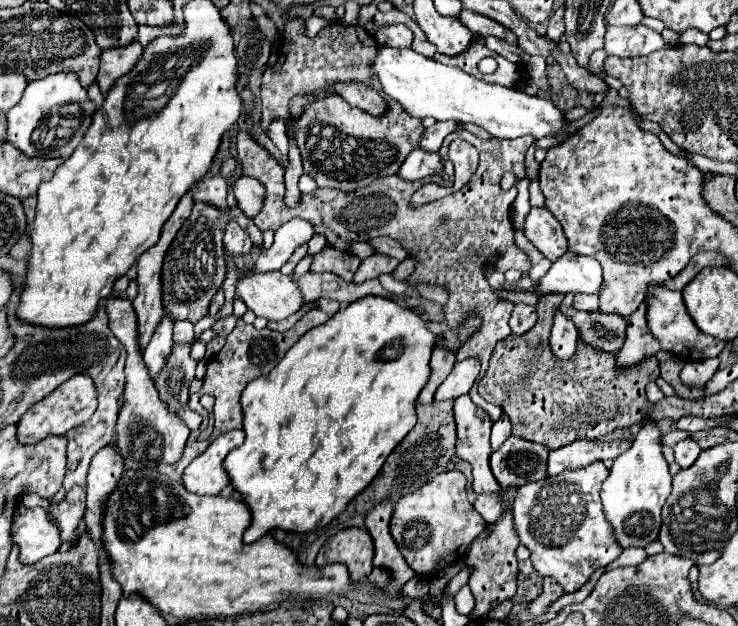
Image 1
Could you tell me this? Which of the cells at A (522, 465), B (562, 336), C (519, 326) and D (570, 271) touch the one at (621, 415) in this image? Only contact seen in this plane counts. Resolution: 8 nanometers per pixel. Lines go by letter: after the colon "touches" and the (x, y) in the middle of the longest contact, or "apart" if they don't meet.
A: touches (531, 441)
B: touches (550, 347)
C: touches (528, 329)
D: touches (553, 292)

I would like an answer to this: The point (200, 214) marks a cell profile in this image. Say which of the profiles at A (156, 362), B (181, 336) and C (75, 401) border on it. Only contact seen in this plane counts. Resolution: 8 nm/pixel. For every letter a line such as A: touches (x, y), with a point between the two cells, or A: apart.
A: touches (169, 319)
B: touches (184, 319)
C: apart

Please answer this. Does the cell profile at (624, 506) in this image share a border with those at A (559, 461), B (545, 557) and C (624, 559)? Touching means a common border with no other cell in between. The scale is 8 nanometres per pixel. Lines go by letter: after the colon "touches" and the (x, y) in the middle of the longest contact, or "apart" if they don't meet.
A: touches (625, 450)
B: touches (606, 515)
C: touches (634, 546)

